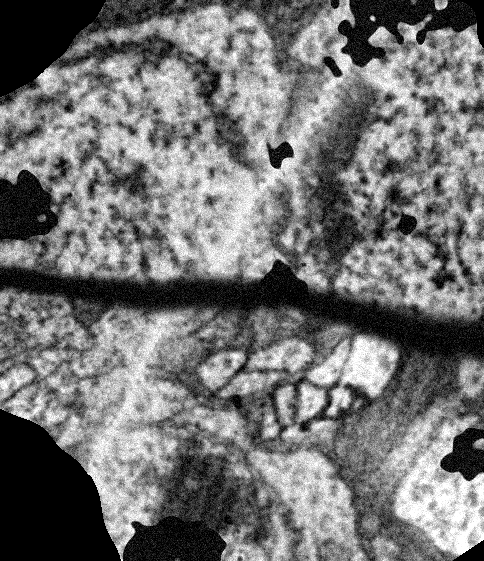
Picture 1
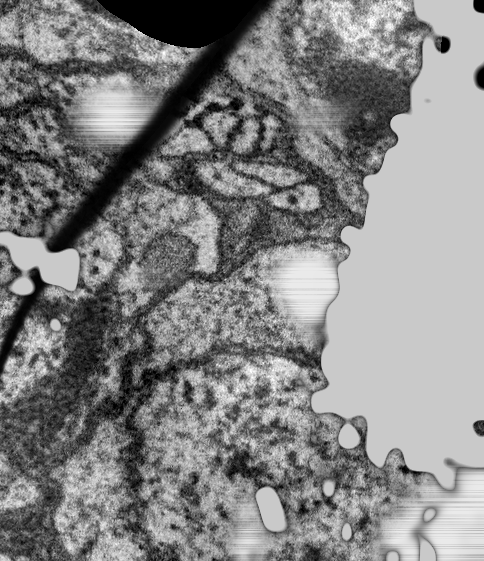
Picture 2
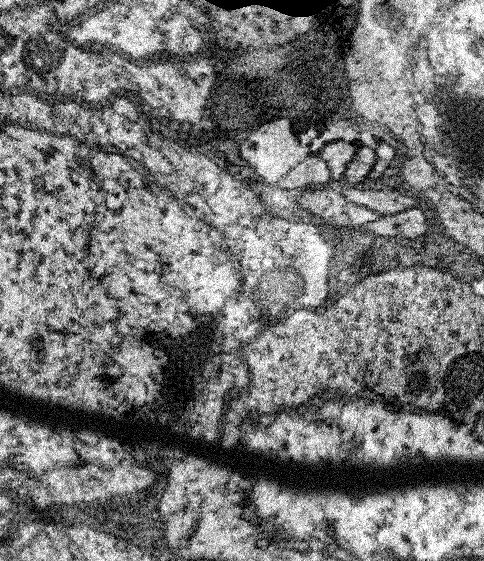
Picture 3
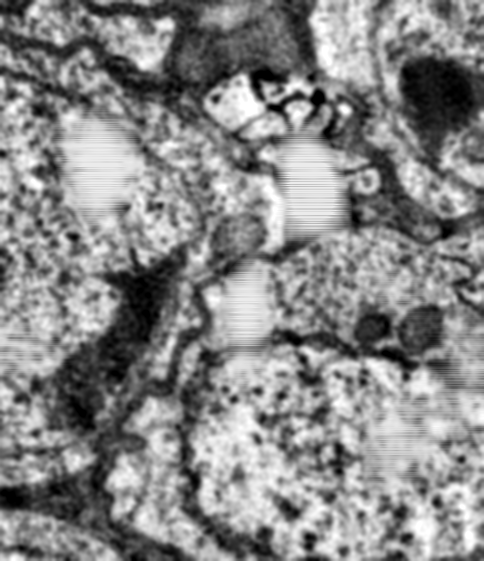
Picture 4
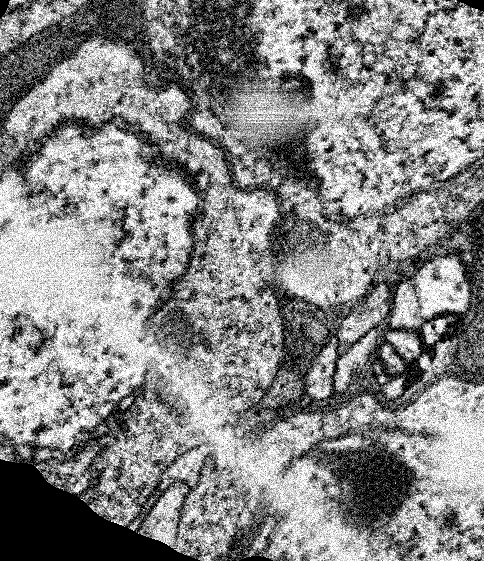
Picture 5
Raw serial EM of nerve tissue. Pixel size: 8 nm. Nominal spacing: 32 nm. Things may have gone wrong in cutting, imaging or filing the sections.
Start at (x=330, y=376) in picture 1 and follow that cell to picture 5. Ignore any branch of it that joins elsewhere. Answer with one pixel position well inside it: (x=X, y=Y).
(x=405, y=314)

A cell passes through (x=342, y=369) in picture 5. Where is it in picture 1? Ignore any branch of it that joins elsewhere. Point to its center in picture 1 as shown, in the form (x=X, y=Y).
(x=246, y=383)

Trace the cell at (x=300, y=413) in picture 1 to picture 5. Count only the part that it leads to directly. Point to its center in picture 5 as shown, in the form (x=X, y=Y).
(x=408, y=345)

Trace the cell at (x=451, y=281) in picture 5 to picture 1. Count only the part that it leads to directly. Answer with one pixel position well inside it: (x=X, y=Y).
(x=371, y=363)

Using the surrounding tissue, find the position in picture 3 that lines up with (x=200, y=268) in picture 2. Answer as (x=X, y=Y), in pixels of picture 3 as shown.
(x=306, y=298)

